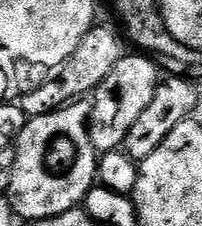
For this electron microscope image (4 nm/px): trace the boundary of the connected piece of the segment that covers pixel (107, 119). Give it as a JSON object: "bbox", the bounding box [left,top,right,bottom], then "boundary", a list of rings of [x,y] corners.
{"bbox":[88,53,162,152],"boundary":[[[126,53],[122,61],[110,72],[110,77],[102,81],[102,85],[94,93],[91,100],[92,112],[88,118],[90,141],[96,146],[97,152],[121,150],[130,133],[134,129],[134,121],[142,117],[142,112],[150,101],[154,101],[156,89],[162,82],[162,74],[156,68],[157,60],[144,53]]]}

